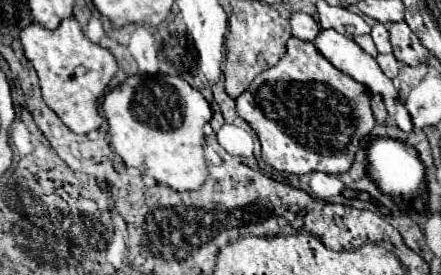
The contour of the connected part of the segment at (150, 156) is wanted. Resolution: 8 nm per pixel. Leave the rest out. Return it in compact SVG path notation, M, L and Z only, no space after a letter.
M132 75L104 95L104 113L110 125L110 145L126 167L154 177L172 191L200 189L208 177L204 159L204 125L212 109L200 91L180 77Z

